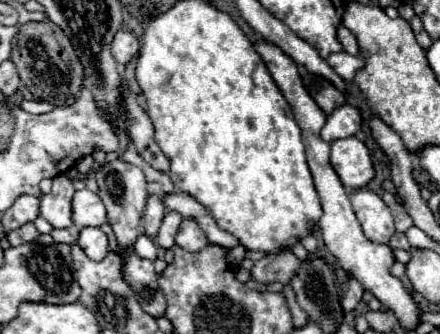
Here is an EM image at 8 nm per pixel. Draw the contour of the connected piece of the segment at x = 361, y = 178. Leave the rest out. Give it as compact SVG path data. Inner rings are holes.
M354 136L332 142L330 162L348 190L364 188L376 176L370 150Z

